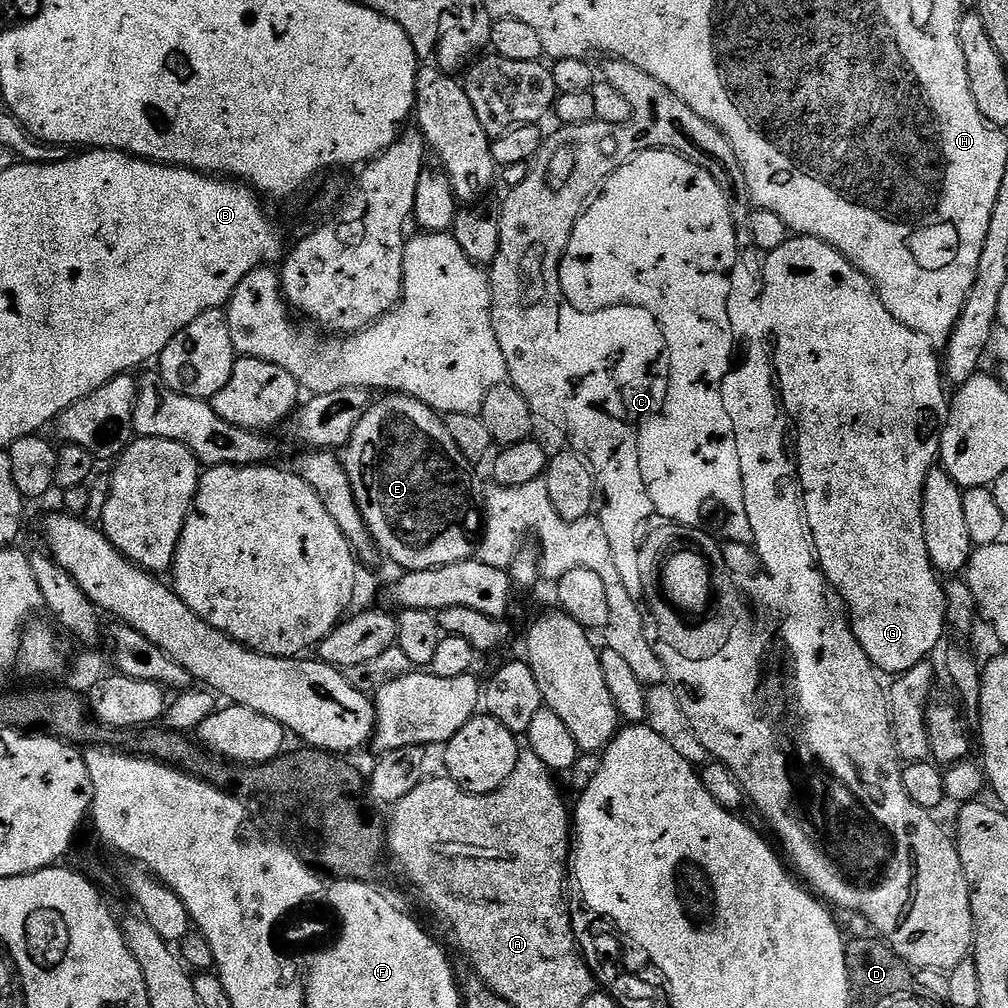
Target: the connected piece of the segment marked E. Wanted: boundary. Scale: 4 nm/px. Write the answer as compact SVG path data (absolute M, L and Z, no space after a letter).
M384 394L379 397L380 401L373 403L369 407L368 413L362 418L350 438L348 447L343 449L342 463L344 472L350 478L350 486L354 490L354 498L357 506L360 507L362 518L370 530L376 547L381 553L384 552L400 567L404 572L418 572L420 570L430 570L431 568L441 568L450 566L454 562L471 560L478 552L478 537L482 532L482 508L478 503L478 496L472 491L476 488L476 480L472 477L470 461L464 457L462 450L454 446L454 438L450 438L450 430L446 430L444 416L434 411L430 406L418 402L412 396L402 396L399 394Z

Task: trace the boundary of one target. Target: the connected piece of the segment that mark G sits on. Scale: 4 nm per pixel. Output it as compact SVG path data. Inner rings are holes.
M793 235L782 246L778 246L778 250L763 257L760 314L763 327L770 333L770 355L774 376L778 381L778 392L782 397L782 408L791 427L792 424L796 427L794 463L804 497L804 518L820 569L829 585L843 600L845 609L850 613L852 632L858 638L862 650L866 650L873 666L881 673L908 672L931 657L928 655L939 646L948 622L944 584L936 567L930 562L930 554L926 550L926 534L922 530L922 494L926 486L926 474L937 467L940 429L946 420L946 380L942 375L941 357L925 336L910 330L910 326L902 326L902 322L898 322L898 318L894 318L894 314L886 310L874 286L837 248L813 236Z

